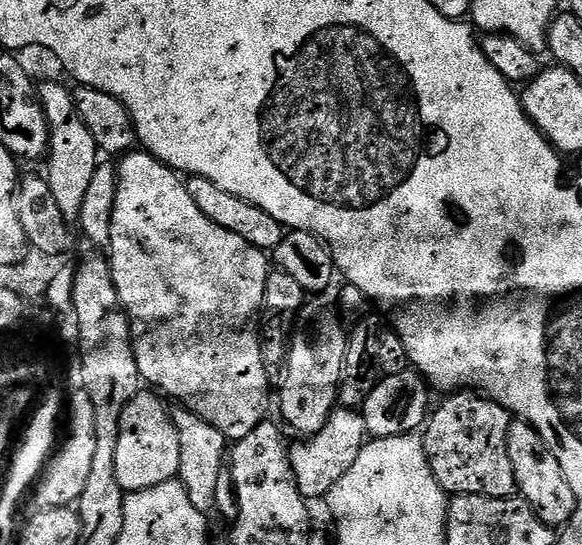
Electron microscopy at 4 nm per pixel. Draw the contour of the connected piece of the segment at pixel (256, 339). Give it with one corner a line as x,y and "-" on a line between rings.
130,151
116,162
115,168
117,198
109,217
111,235
107,260
121,308
129,317
133,354
141,380
166,398
174,397
178,406
207,419
211,427
219,427
230,442
243,439
243,435
251,435
267,417
265,404
269,401
270,370
261,355
259,318
271,270
270,258
269,261
265,258
268,257
266,250
251,247
251,243
239,239
235,231
211,223
211,219
195,207
191,191
187,191
177,170
151,154

